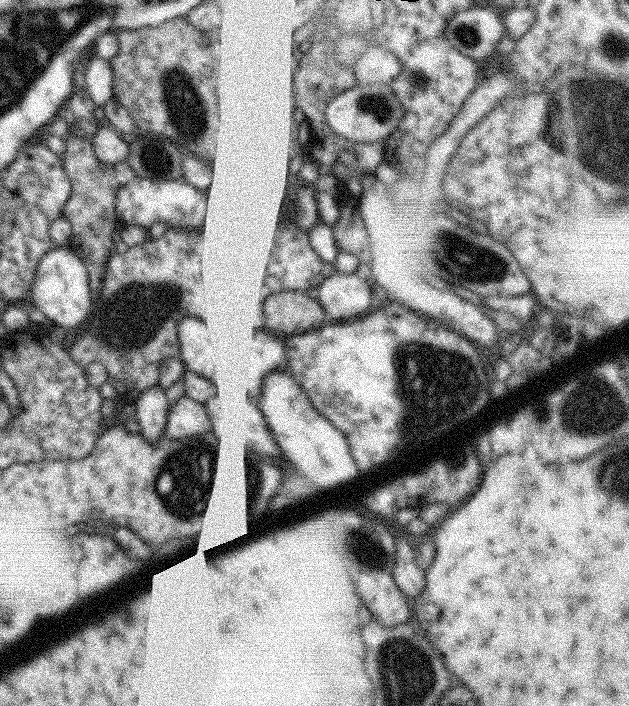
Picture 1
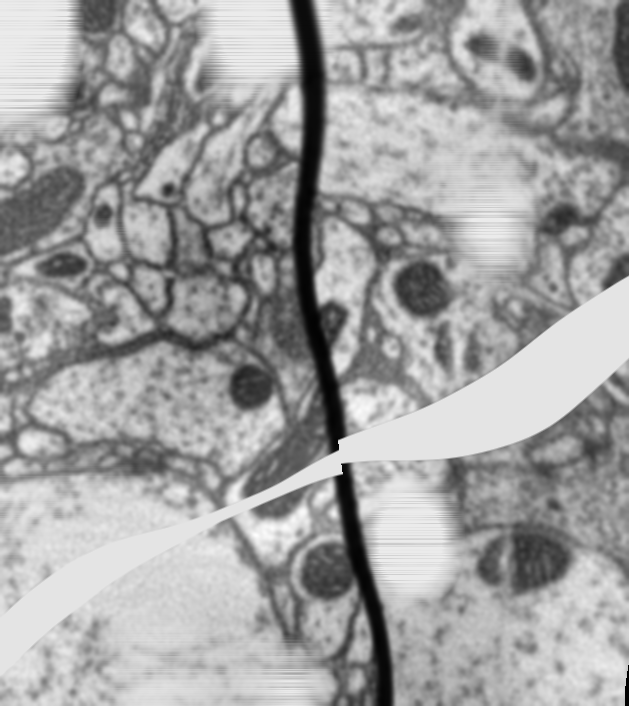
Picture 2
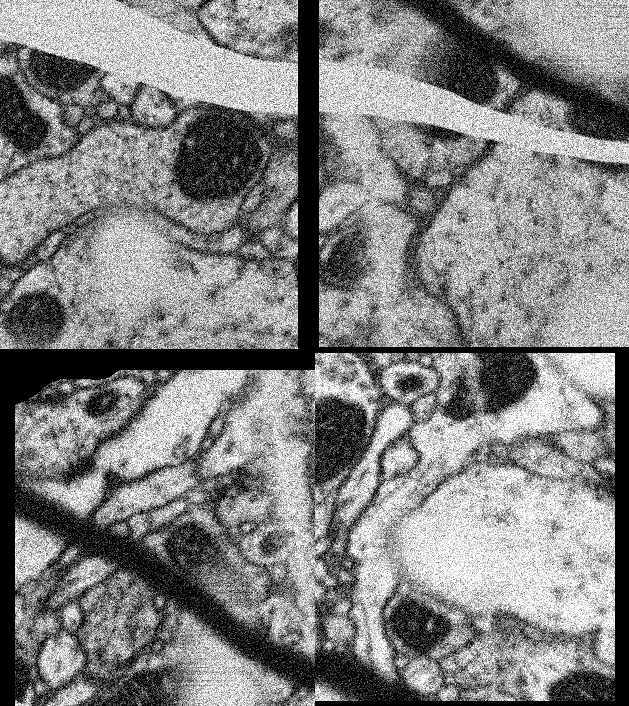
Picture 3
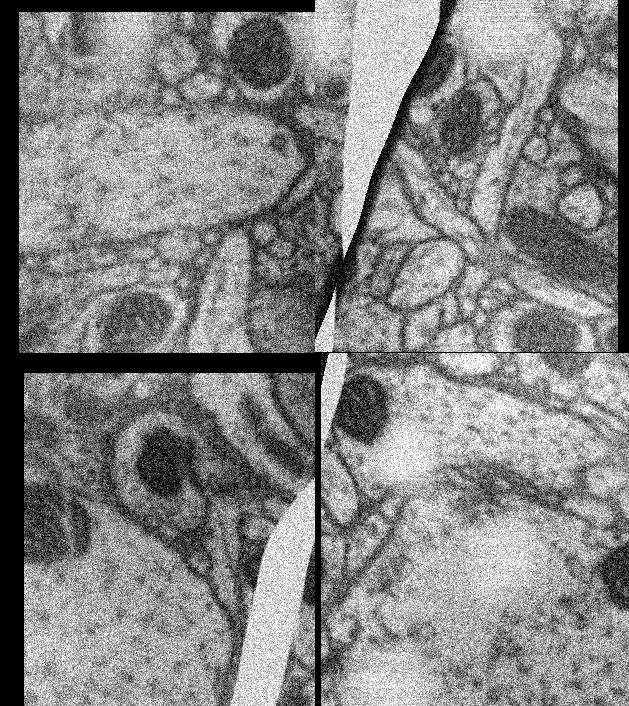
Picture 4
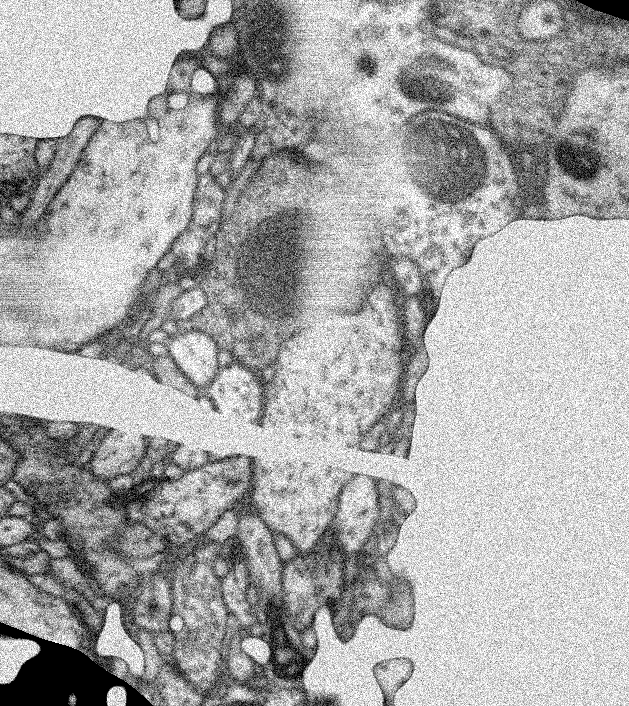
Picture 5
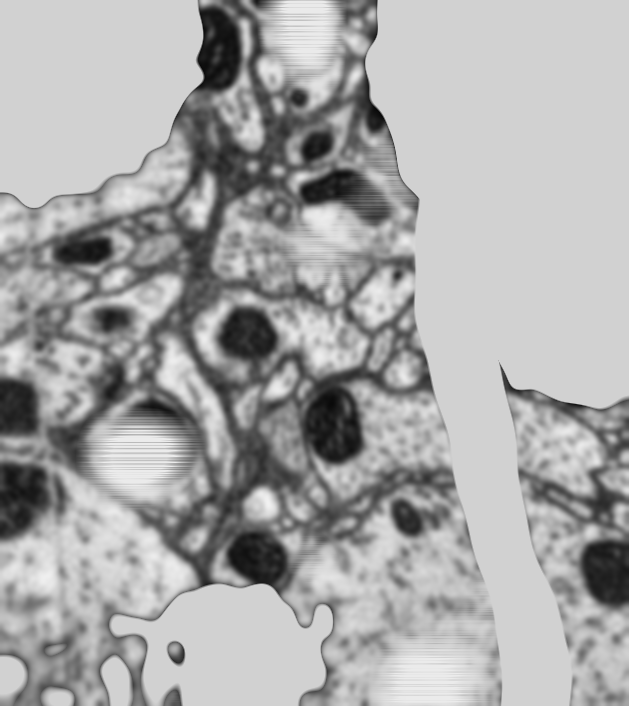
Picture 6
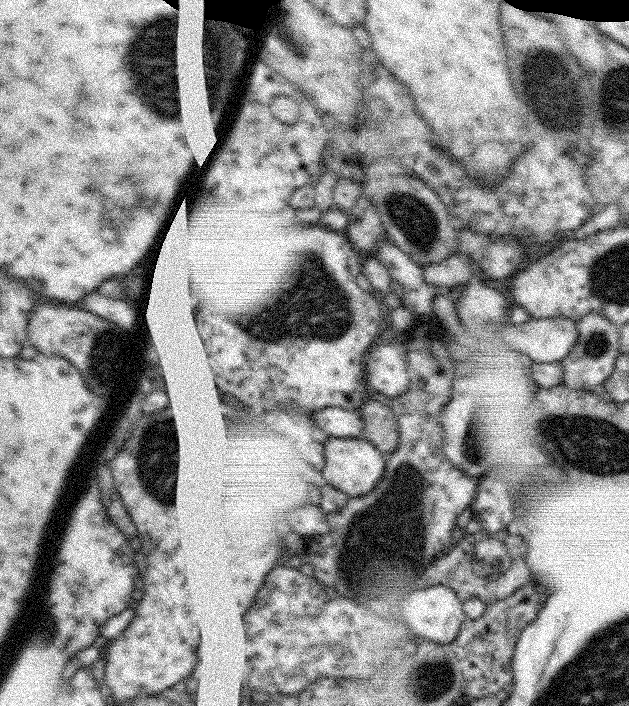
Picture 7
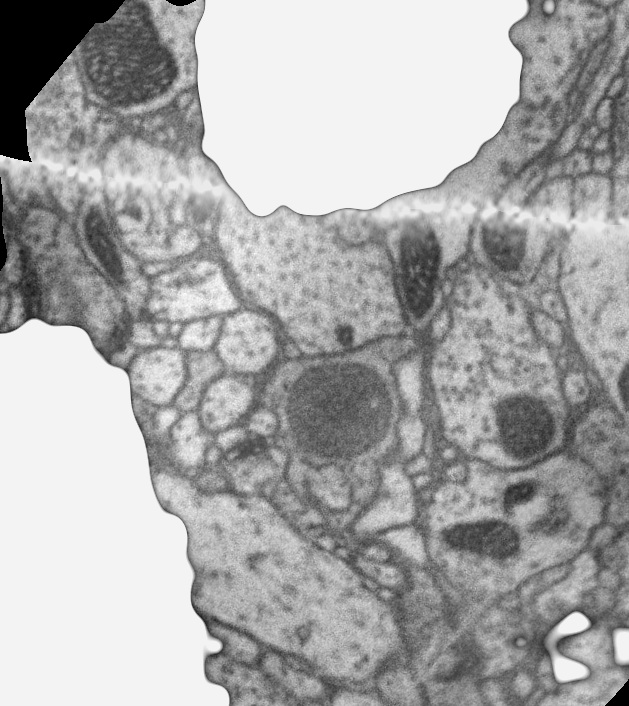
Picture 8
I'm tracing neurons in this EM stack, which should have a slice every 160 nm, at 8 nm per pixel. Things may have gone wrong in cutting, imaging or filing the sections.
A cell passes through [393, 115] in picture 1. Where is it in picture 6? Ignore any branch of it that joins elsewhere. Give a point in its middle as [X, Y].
[308, 94]

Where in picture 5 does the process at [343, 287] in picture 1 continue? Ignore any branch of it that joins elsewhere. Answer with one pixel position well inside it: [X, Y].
[194, 354]

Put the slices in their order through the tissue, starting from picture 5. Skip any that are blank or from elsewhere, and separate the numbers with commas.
5, 8, 2, 4, 6, 3, 7, 1

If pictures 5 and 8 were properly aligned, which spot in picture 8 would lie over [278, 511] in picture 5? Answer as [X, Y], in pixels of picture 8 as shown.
[238, 234]

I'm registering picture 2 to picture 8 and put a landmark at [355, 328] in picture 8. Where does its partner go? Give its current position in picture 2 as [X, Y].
[261, 393]

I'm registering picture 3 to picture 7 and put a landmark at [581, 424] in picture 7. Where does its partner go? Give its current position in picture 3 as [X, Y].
[218, 559]

